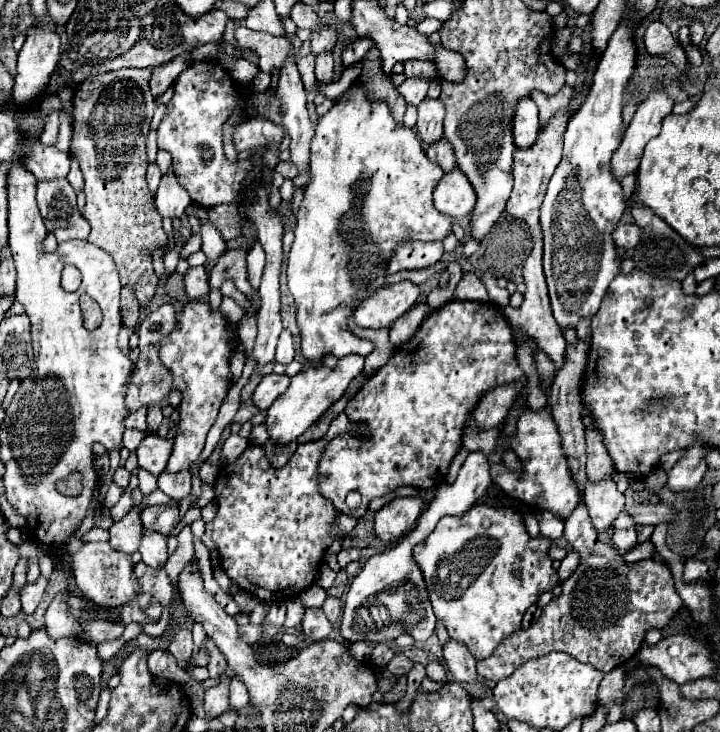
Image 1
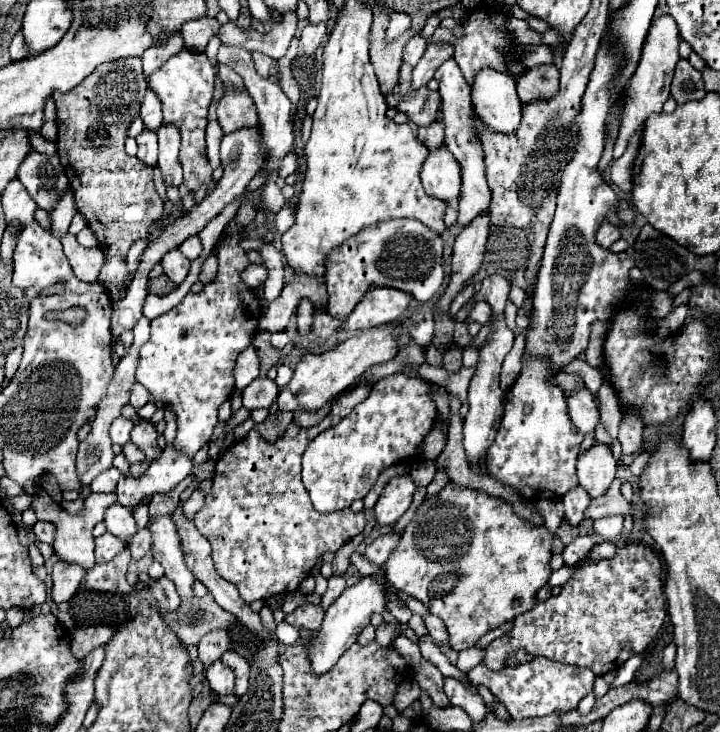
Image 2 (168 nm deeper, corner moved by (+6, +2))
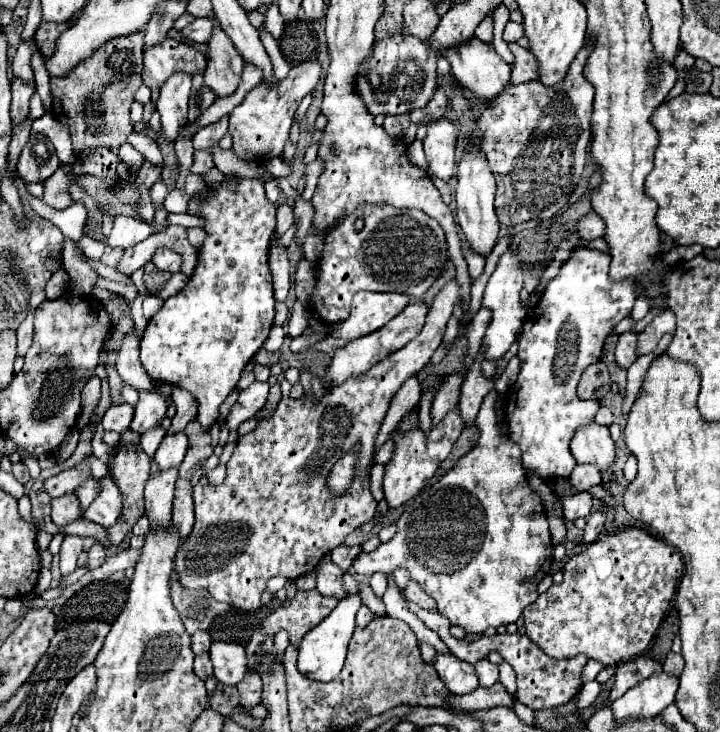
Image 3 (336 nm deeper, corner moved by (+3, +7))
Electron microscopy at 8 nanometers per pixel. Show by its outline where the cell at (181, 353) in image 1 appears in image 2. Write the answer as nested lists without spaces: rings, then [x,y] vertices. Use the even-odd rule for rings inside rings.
[[[230,221],[216,247],[218,275],[200,293],[188,293],[180,305],[150,321],[150,339],[140,347],[136,381],[142,383],[156,401],[166,403],[176,413],[178,435],[174,447],[190,459],[202,449],[218,423],[218,407],[234,391],[232,369],[236,357],[258,333],[262,307],[254,291],[242,283],[240,275],[250,265],[240,249],[244,227]]]

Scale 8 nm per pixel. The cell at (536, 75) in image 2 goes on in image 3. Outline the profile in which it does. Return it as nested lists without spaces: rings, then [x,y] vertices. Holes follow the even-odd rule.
[[[517,42],[509,44],[509,50],[515,54],[511,84],[525,84],[529,80],[539,80],[539,64],[533,52],[529,48],[519,46]]]

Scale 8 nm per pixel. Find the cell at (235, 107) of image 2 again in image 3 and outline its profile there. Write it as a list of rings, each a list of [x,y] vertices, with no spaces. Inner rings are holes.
[[[217,24],[211,40],[209,40],[209,66],[205,72],[205,84],[211,86],[211,90],[217,96],[231,96],[241,80],[243,74],[243,58],[235,52],[231,40],[227,38],[227,34],[221,30],[221,26]]]

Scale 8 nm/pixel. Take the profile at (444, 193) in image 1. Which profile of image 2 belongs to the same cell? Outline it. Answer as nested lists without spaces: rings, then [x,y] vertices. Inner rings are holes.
[[[444,145],[428,153],[428,157],[426,157],[424,165],[422,165],[422,171],[420,171],[420,179],[422,179],[422,185],[424,185],[428,195],[440,197],[446,203],[456,203],[458,201],[458,193],[460,193],[460,165],[454,161],[454,155]]]

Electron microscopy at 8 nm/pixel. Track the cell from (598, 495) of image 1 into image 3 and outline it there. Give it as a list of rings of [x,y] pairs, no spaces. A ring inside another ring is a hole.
[[[595,422],[577,430],[577,436],[571,440],[571,454],[579,464],[593,464],[601,472],[609,472],[617,458],[609,428]]]

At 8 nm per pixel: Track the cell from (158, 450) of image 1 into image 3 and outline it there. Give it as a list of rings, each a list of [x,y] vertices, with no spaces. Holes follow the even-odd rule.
[[[139,392],[139,402],[135,406],[135,416],[131,430],[143,434],[161,424],[167,412],[167,400],[159,392]]]

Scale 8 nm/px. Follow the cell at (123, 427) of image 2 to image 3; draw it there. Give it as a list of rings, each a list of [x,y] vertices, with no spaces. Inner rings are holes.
[[[119,404],[119,406],[111,406],[101,424],[103,424],[103,430],[105,432],[117,432],[117,434],[123,434],[129,430],[129,424],[133,420],[133,406],[129,404]]]

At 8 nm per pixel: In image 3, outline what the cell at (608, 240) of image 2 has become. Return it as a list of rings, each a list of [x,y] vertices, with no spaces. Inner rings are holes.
[[[589,212],[585,218],[581,218],[581,220],[577,222],[577,234],[579,234],[583,240],[603,238],[603,236],[605,236],[605,222],[603,222],[595,212]]]

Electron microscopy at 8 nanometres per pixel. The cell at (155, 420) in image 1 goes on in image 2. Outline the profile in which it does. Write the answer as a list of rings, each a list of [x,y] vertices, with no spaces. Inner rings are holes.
[[[140,383],[132,385],[132,389],[130,389],[130,405],[134,409],[142,409],[150,401],[150,397],[152,395],[150,395],[150,391],[144,385],[140,385]]]

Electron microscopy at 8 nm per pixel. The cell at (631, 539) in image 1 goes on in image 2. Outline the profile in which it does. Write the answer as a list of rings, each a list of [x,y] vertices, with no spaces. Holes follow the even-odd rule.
[[[608,515],[608,517],[596,519],[594,531],[606,541],[616,541],[620,537],[620,531],[622,531],[622,517],[620,515]]]

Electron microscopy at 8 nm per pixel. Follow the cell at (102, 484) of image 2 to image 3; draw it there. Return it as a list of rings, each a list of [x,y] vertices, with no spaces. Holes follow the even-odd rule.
[[[91,478],[91,480],[87,480],[83,486],[77,488],[75,494],[77,494],[77,498],[79,498],[83,510],[89,508],[89,504],[95,500],[95,496],[97,496],[97,488],[101,488],[101,480],[97,480],[97,478]]]

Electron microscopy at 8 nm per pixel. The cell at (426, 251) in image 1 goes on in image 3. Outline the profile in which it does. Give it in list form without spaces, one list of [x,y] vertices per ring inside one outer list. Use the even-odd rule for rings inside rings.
[[[365,206],[347,216],[325,238],[325,248],[317,266],[317,286],[311,294],[315,312],[327,324],[347,320],[351,298],[359,290],[399,292],[421,298],[441,276],[447,262],[445,232],[439,222],[421,210],[393,206]],[[363,216],[365,226],[355,230],[355,220]]]

